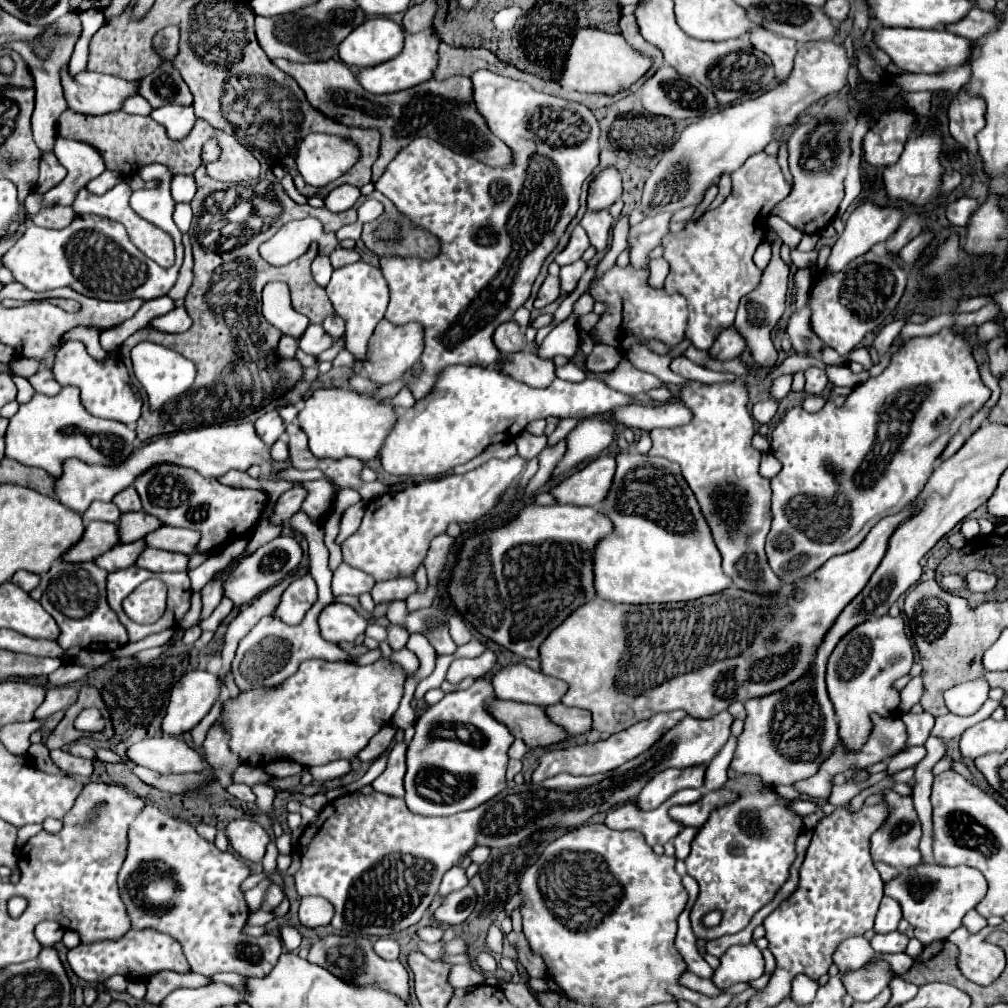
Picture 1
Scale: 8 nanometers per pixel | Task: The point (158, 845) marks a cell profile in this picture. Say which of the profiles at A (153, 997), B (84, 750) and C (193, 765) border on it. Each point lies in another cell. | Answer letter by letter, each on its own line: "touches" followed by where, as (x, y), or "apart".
A: touches (200, 973)
B: apart
C: apart

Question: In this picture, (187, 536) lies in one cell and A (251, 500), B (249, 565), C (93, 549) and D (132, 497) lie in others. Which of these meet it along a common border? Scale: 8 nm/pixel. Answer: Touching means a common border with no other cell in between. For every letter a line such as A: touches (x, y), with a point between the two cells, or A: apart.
A: touches (188, 528)
B: apart
C: apart
D: apart

